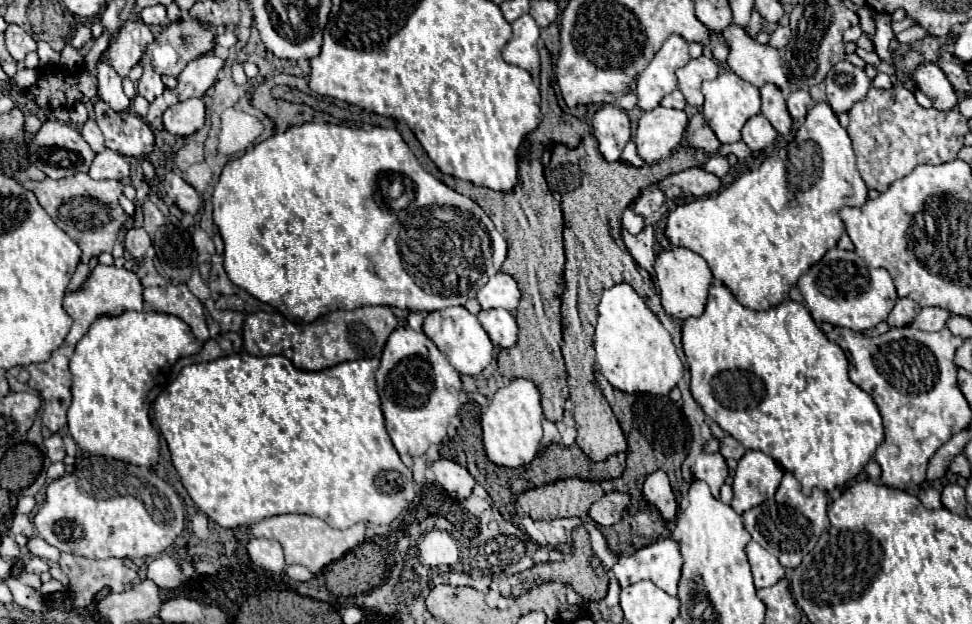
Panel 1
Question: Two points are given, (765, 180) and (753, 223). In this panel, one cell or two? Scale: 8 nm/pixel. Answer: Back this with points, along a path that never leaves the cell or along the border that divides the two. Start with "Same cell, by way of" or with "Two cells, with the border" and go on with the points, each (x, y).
Same cell, by way of (756, 217)

